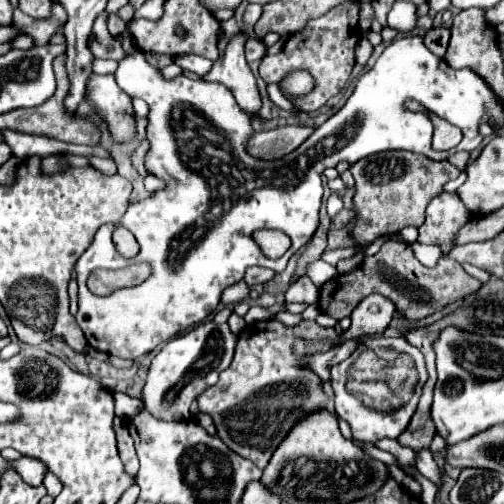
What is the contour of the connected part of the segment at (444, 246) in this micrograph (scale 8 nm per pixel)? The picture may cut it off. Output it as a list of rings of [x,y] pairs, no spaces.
[[[443,192],[427,206],[427,218],[419,228],[419,244],[437,244],[443,254],[453,248],[455,234],[471,218],[457,194]]]

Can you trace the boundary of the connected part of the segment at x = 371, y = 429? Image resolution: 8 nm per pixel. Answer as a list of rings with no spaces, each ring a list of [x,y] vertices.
[[[401,338],[401,352],[409,354],[409,356],[415,360],[415,366],[417,366],[417,370],[419,370],[419,382],[417,382],[417,388],[415,388],[413,398],[411,398],[405,406],[401,406],[399,410],[393,410],[393,412],[383,412],[383,414],[381,414],[381,412],[375,412],[375,410],[369,410],[367,406],[363,406],[363,404],[361,404],[357,398],[353,398],[353,396],[351,396],[345,388],[347,382],[346,370],[351,367],[365,349],[366,347],[364,345],[359,345],[357,350],[353,352],[349,358],[331,369],[330,382],[334,391],[335,412],[339,414],[339,418],[343,418],[343,420],[351,426],[353,438],[359,438],[359,440],[369,440],[369,442],[379,442],[381,438],[397,438],[397,436],[399,436],[399,432],[403,432],[403,428],[407,426],[407,422],[409,422],[411,414],[415,412],[417,402],[419,402],[419,396],[421,396],[421,388],[423,388],[423,384],[427,382],[427,366],[425,366],[423,354],[421,354],[415,346],[411,346],[409,342],[405,342],[405,340]]]

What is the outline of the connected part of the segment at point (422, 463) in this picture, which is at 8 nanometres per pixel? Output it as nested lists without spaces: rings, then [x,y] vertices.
[[[425,448],[425,450],[417,452],[417,454],[419,454],[419,456],[417,456],[417,470],[419,470],[425,478],[429,478],[437,488],[441,488],[441,484],[443,484],[443,472],[441,472],[439,466],[435,464],[431,452]]]

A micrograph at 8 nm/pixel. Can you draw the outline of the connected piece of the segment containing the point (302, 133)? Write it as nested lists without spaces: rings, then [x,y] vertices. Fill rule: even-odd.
[[[283,126],[275,130],[255,132],[247,140],[247,152],[259,160],[279,160],[299,148],[299,144],[303,144],[311,132],[313,128],[307,126]]]

